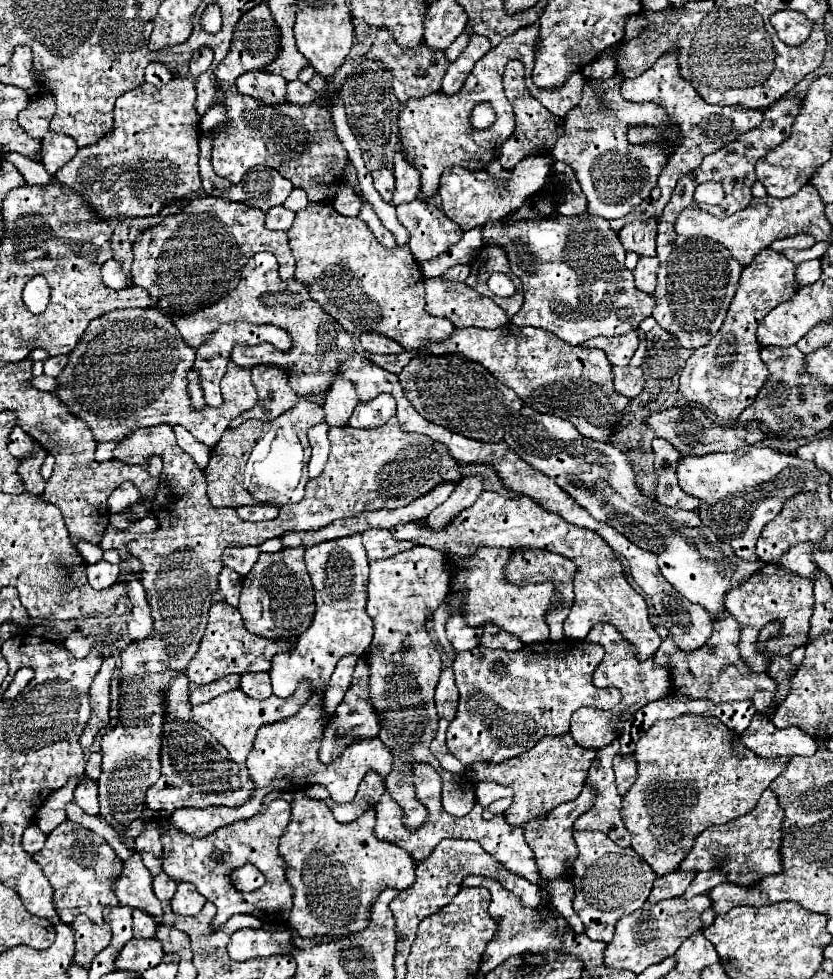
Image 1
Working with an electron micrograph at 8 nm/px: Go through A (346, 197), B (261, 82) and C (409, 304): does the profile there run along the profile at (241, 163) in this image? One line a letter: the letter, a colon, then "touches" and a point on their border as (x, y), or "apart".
A: touches (337, 192)
B: touches (256, 99)
C: touches (320, 202)

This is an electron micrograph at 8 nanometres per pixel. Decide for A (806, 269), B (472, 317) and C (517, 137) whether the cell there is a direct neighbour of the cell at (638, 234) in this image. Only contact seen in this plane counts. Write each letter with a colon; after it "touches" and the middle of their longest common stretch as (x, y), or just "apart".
A: apart
B: apart
C: apart

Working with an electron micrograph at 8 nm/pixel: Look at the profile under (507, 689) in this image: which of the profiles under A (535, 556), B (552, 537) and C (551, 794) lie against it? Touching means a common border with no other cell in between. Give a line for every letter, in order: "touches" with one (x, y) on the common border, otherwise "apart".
A: touches (556, 640)
B: touches (574, 639)
C: touches (519, 753)

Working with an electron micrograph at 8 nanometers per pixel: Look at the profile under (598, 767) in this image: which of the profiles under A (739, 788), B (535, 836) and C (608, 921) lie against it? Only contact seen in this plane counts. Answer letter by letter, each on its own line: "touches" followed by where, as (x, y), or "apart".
A: touches (623, 822)
B: touches (589, 807)
C: touches (603, 834)

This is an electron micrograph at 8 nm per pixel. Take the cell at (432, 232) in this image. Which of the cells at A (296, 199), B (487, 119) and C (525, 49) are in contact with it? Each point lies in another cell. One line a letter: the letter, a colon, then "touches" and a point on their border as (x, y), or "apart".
A: apart
B: apart
C: touches (422, 200)

